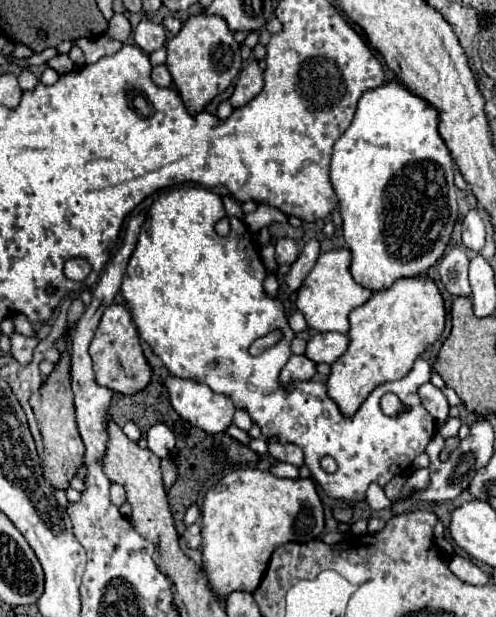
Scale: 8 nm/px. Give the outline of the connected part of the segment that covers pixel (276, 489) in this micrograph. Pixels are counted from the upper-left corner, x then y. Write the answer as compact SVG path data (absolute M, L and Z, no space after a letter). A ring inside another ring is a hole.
M237 469L221 479L221 485L207 491L201 511L201 553L203 553L203 569L209 579L211 591L217 599L227 599L233 591L253 593L261 577L269 565L271 553L289 541L307 543L317 539L323 531L323 505L317 495L317 489L311 479L277 479L269 471L259 469Z

